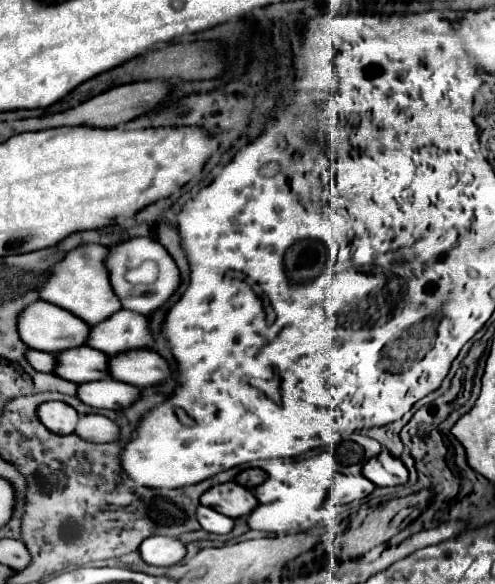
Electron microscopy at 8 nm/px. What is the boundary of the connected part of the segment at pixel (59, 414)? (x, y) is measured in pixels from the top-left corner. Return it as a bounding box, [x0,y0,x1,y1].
[37,402,79,434]

